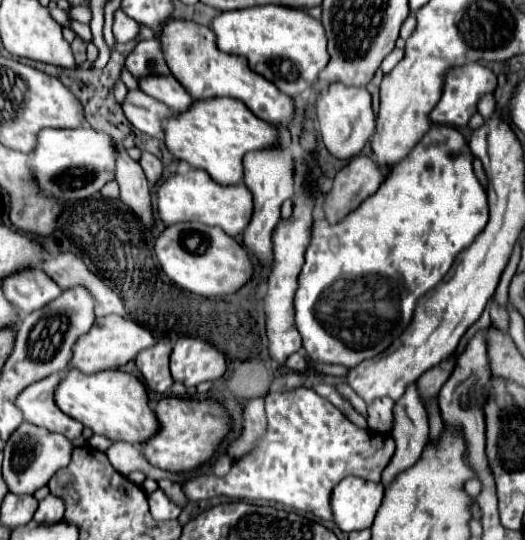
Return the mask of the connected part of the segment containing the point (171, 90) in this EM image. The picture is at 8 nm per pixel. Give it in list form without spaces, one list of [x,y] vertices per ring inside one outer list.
[[[151,75],[151,77],[141,77],[139,79],[139,89],[157,101],[165,103],[173,113],[181,113],[189,109],[193,99],[189,93],[181,87],[181,83],[173,75]]]

